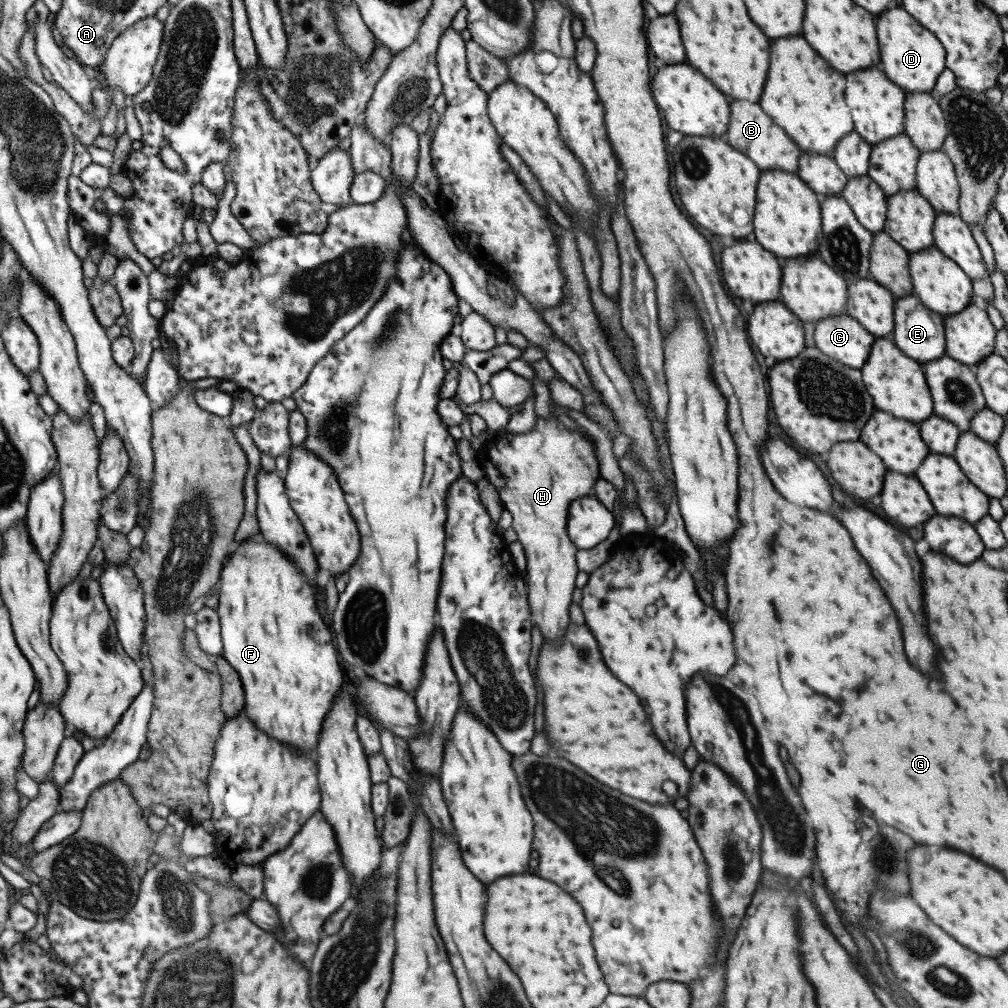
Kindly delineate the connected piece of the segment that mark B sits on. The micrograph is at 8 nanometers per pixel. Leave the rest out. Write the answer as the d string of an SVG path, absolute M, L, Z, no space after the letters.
M729 100L730 117L723 134L725 142L731 148L745 153L760 172L765 170L781 170L781 172L796 173L798 168L798 146L789 138L785 131L775 124L758 104L749 104L747 100Z

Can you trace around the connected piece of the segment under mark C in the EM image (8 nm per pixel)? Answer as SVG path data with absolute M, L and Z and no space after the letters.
M846 313L828 316L814 324L813 340L825 356L860 370L867 360L874 336Z

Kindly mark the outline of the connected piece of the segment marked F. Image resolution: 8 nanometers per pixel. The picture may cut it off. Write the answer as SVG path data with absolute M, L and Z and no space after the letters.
M259 535L249 537L241 543L231 548L233 550L231 557L224 561L219 571L220 588L218 592L218 606L215 608L218 614L218 621L220 624L220 640L222 643L222 657L234 668L237 672L239 680L241 681L241 688L244 692L243 713L261 732L264 732L269 738L274 738L286 746L298 748L302 752L309 752L314 756L314 750L320 735L321 725L324 722L324 716L328 714L332 708L332 700L336 692L340 690L342 683L346 682L344 676L344 666L340 662L335 645L333 644L333 634L321 619L317 607L315 607L315 600L313 599L313 588L307 585L305 577L301 575L301 571L297 569L296 564L292 560L288 560L283 555L281 549L267 545L263 542Z

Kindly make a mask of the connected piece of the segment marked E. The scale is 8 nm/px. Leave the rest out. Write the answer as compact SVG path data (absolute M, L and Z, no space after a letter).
M915 294L895 298L892 315L893 330L890 339L897 348L901 348L901 352L905 352L905 356L923 365L944 354L943 316L925 308Z

